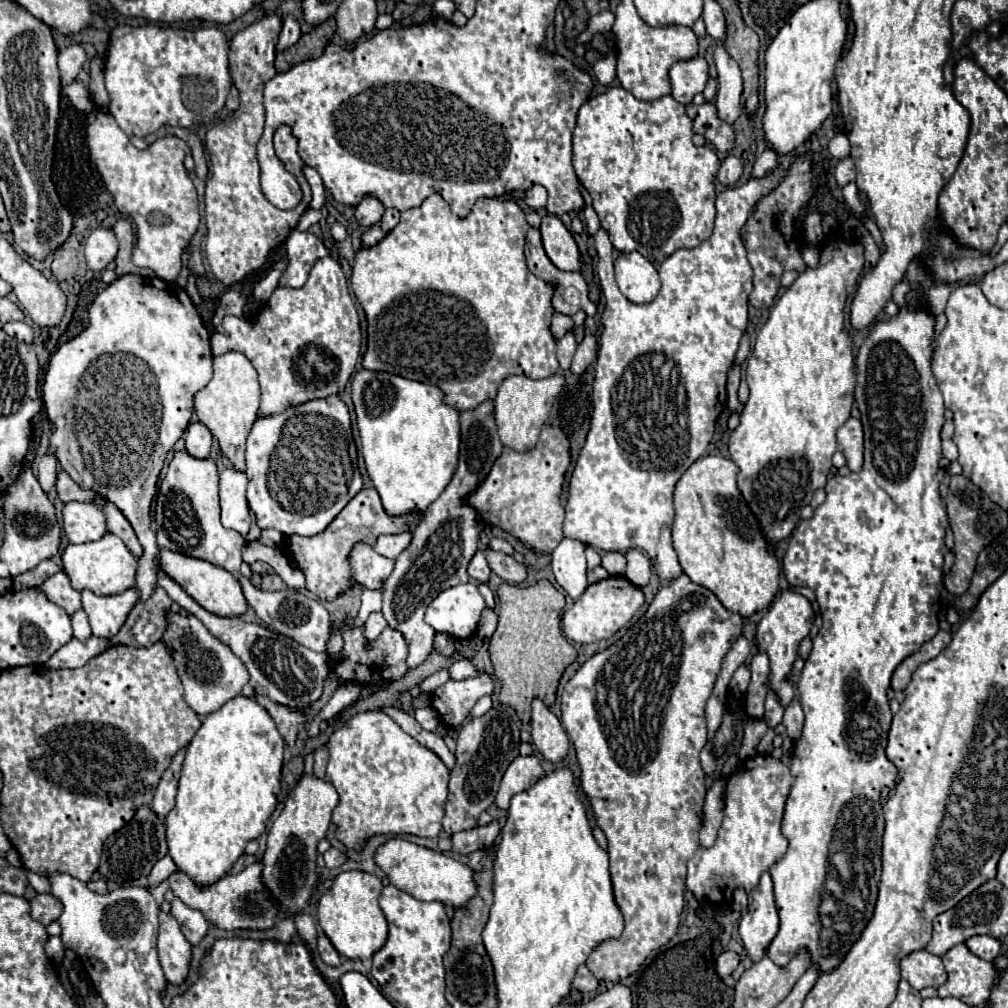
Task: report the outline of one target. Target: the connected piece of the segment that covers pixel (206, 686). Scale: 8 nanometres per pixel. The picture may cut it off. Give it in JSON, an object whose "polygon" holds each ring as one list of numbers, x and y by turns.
{"polygon":[[168,614,168,630,164,632,162,642,166,644,168,652,174,658,178,676,184,684,184,698,188,706,200,714,206,716,214,710,218,710,224,702,234,698,242,692,244,684,248,682,248,670,246,666,230,652,228,646,218,642,200,620,194,616,180,616,180,614]]}

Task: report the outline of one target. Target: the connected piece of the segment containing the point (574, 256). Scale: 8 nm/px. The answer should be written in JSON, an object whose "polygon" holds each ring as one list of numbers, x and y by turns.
{"polygon":[[552,214,544,216,542,224,540,224,540,232,542,232,544,250,556,268,560,268,564,272,580,270,578,246,574,242,572,234,566,230,566,226,556,216,552,216]]}

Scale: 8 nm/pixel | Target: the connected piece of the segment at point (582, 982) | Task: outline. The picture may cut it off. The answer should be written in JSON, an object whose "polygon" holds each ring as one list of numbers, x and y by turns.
{"polygon":[[582,964,582,966,578,968,578,972,576,972,576,976,574,976,572,986,574,986,576,990,580,990,580,992,594,992,594,990,598,988,598,980,596,980,596,978,590,974,590,970]]}

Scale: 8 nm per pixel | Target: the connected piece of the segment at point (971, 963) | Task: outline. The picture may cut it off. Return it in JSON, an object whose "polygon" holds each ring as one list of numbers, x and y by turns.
{"polygon":[[966,944,950,948,940,958,948,980,938,988,938,996,954,996,968,1006,980,1006,988,1000,996,976,992,962,972,954]]}

